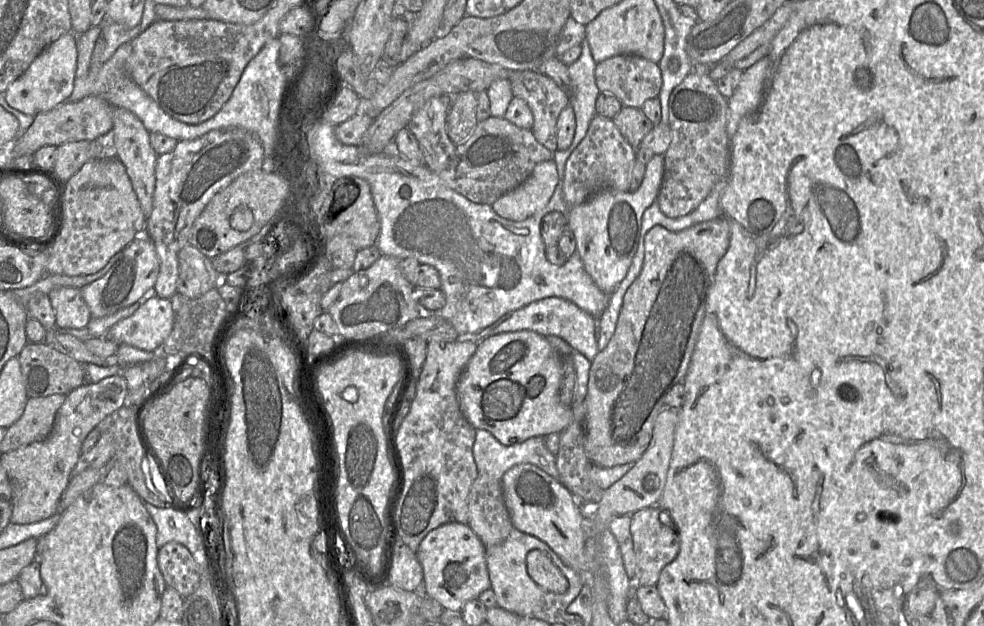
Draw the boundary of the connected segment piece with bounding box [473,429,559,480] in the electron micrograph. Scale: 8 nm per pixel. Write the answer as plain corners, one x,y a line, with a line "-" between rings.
476,430
473,456
478,473
502,480
503,475
517,464
530,463
558,479
556,455
552,454
543,437
532,437
513,445
501,444
490,432

